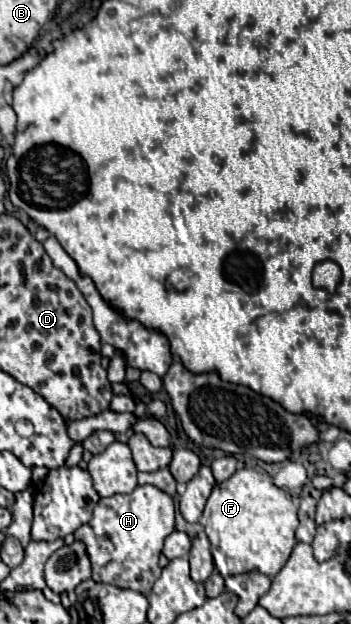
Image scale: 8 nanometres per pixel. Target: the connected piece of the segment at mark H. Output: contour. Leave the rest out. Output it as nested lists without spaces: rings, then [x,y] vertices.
[[[136,486],[126,496],[100,498],[94,508],[92,522],[74,532],[74,538],[86,544],[92,564],[92,578],[96,582],[116,584],[148,594],[160,576],[158,556],[164,538],[174,532],[174,502],[168,494],[154,486]]]

